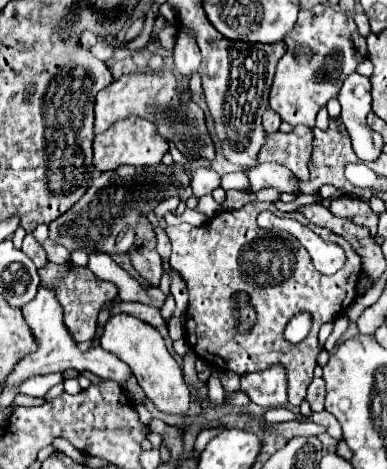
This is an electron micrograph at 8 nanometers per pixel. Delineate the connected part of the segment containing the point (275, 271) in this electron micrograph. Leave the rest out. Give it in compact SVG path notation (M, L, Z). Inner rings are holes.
M254 201L238 211L220 211L200 227L190 223L166 227L172 241L170 265L182 273L188 287L190 299L186 309L186 341L192 351L220 371L234 371L238 375L260 371L274 363L284 365L288 369L290 405L298 407L306 397L316 357L320 353L318 329L322 323L332 321L340 311L348 309L356 299L356 281L362 271L362 259L342 235L334 235L324 227L328 241L346 247L348 261L334 275L318 273L306 247L302 247L296 237L266 231L256 225L260 211L274 211L274 207L268 205L270 203ZM236 291L246 291L258 311L256 327L246 333L234 331L232 295ZM298 309L308 309L314 315L314 325L302 343L292 345L282 337L282 331Z

